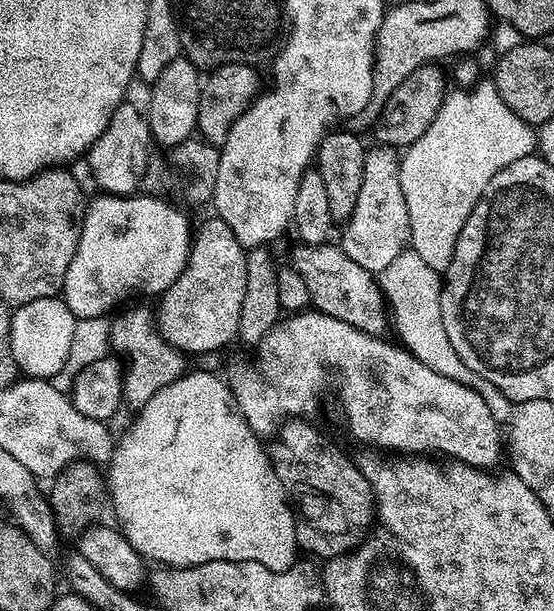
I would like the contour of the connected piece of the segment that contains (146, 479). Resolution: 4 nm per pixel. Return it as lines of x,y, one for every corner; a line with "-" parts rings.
195,368
190,372
184,373
182,378
177,379
173,384
169,384
165,388
161,388
154,394
150,400
148,400
143,407
138,411
139,414
135,418
135,423
127,430
127,435
123,439
118,439
117,445
115,447
115,453
111,455
111,460
109,463
109,469
111,469
111,474
109,470
109,502
110,505
115,505
115,514
119,517
118,525
121,527
122,534
124,537
131,542
133,548
136,552
144,559
150,560
150,558
156,558
159,564
164,567
191,567
200,566
206,562
212,562
213,560
233,560
234,562
240,562
241,560
257,560
258,562
263,562
271,570
288,570
288,563
292,563
292,549
297,548
297,542
292,538
292,527
297,522
297,514
293,509
292,503
289,501
289,495
287,493
287,488
285,483
279,479
279,475
276,474
274,465
269,457
268,451
265,449
263,451
263,446
261,443
260,435
255,434
251,430
251,426
243,419
243,411
241,409
240,403
236,398
227,398
227,402
219,402
219,410
215,410
215,402
203,402
203,375
207,372
203,368

